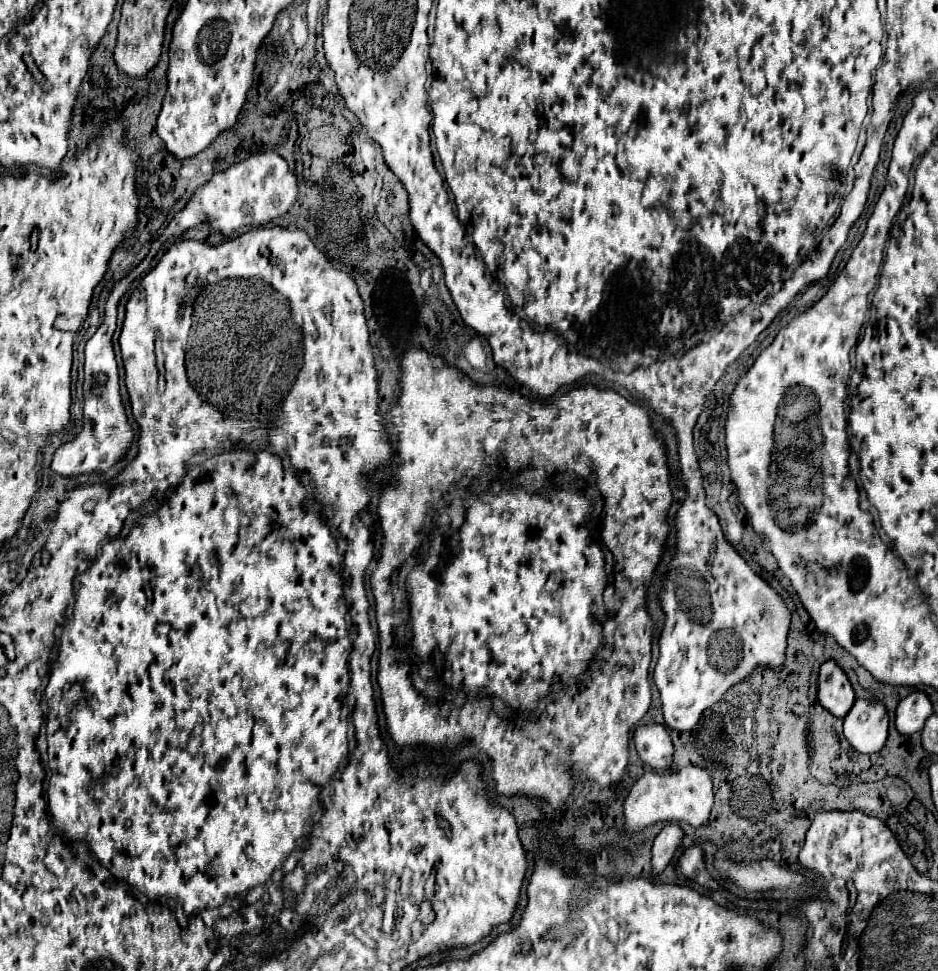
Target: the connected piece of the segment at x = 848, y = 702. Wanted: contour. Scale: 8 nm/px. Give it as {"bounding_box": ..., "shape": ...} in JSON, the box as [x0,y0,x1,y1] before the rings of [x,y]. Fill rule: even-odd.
{"bounding_box":[818,661,854,717],"shape":[[[826,661],[818,675],[818,705],[834,717],[844,717],[854,703],[854,689],[846,673],[834,663]],[[826,677],[830,681],[826,681]]]}

